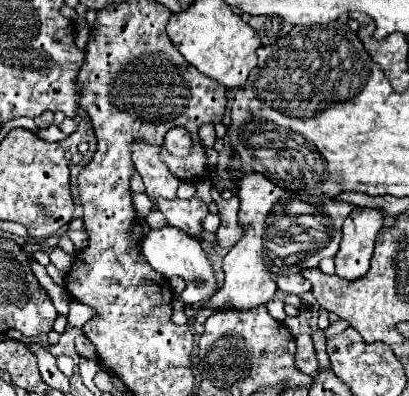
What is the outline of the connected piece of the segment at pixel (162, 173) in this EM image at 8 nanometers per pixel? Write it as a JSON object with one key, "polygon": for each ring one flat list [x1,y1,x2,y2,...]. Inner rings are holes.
{"polygon":[[136,140,132,148,132,160,134,160,134,168,142,174,145,193,151,200,158,197,172,200,177,197,180,180,160,160,158,146]]}

